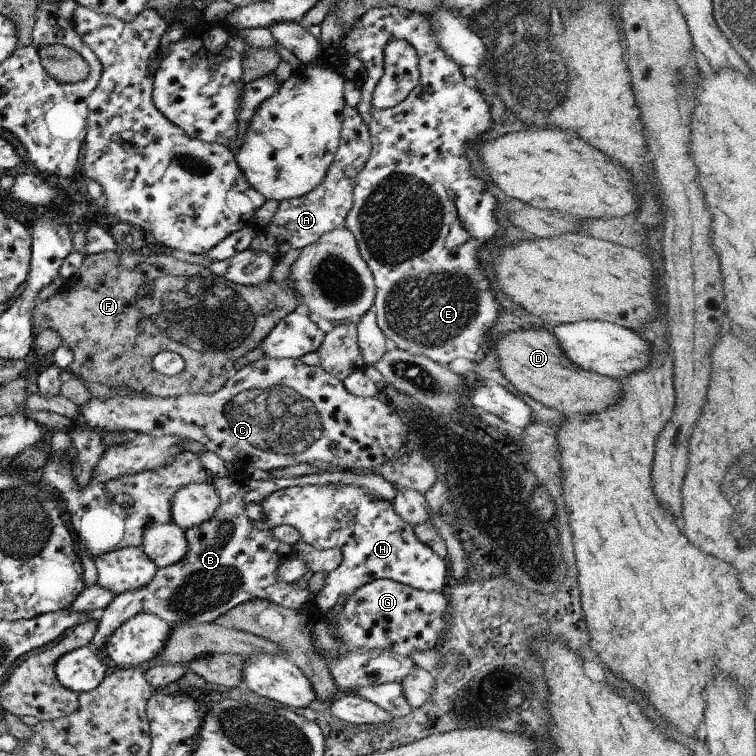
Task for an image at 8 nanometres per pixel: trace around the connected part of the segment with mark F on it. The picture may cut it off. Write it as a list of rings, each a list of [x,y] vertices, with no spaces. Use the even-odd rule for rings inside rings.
[[[108,250],[99,254],[86,256],[77,276],[67,282],[65,281],[63,287],[54,296],[40,301],[35,308],[35,312],[32,312],[32,325],[35,324],[38,332],[41,332],[44,328],[54,328],[60,334],[61,340],[70,348],[73,355],[72,364],[68,366],[68,370],[84,382],[104,384],[110,387],[110,389],[124,386],[124,388],[141,391],[145,394],[148,393],[158,398],[172,398],[182,394],[195,393],[213,394],[226,384],[228,378],[234,376],[234,362],[238,358],[259,347],[260,342],[266,338],[268,332],[271,332],[276,324],[280,323],[280,320],[299,310],[298,295],[285,282],[272,282],[269,280],[258,285],[240,285],[225,280],[222,276],[217,276],[202,265],[189,264],[188,262],[178,261],[166,254],[154,254],[152,252],[148,253],[148,258],[136,270],[128,270],[128,268],[120,267],[120,253],[120,251],[114,252]],[[164,350],[176,352],[184,358],[185,368],[181,375],[159,375],[154,370],[154,356]]]

